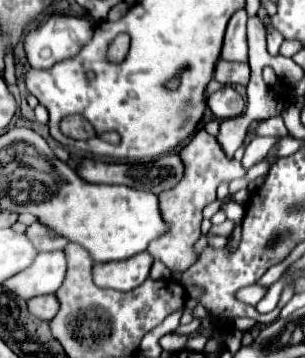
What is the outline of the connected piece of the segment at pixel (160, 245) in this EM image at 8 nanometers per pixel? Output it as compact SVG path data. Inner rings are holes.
M199 128L193 138L189 140L189 144L179 152L179 158L183 158L183 166L187 166L187 174L183 174L183 182L179 182L179 186L173 186L171 190L159 194L159 208L163 214L163 220L167 222L167 234L163 234L163 238L157 238L155 242L151 242L151 246L147 248L149 254L157 260L161 260L173 274L175 272L185 272L187 268L191 268L197 262L197 254L195 254L195 242L201 236L201 212L207 204L211 204L217 198L217 186L227 180L235 180L241 178L245 174L241 162L231 160L225 156L225 152L221 150L219 142L215 140L215 136L207 134L203 128Z

